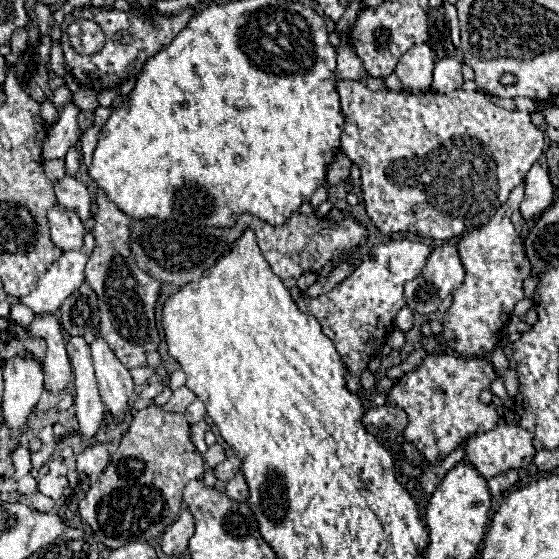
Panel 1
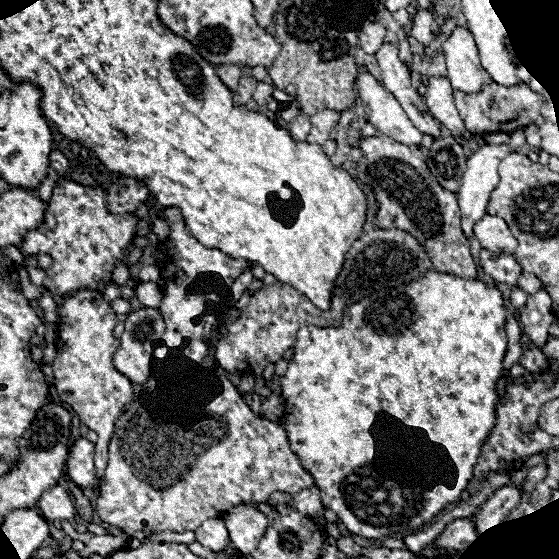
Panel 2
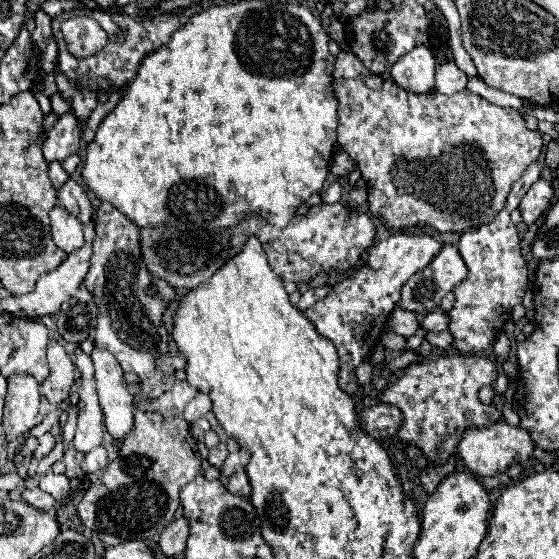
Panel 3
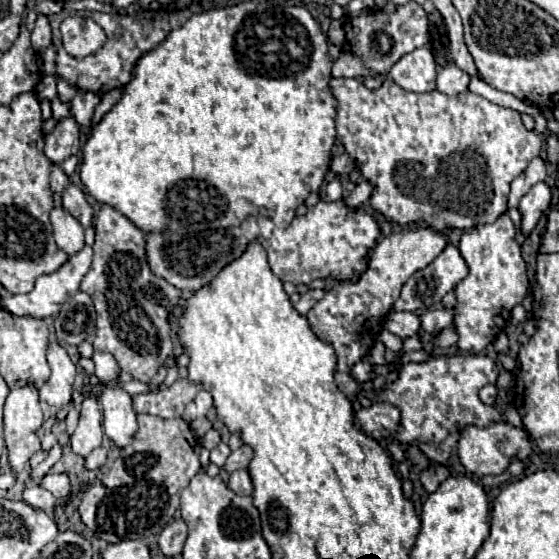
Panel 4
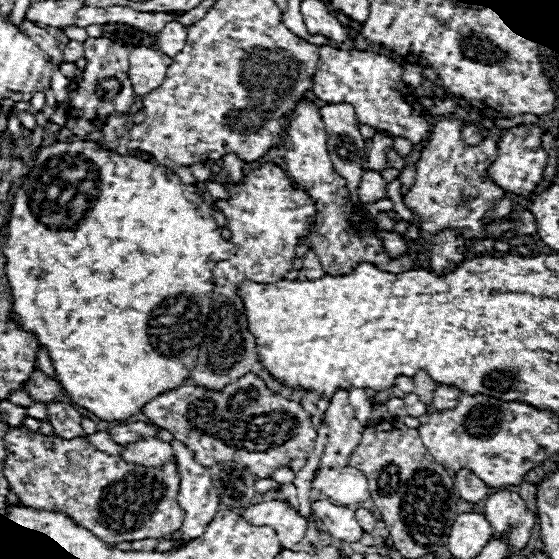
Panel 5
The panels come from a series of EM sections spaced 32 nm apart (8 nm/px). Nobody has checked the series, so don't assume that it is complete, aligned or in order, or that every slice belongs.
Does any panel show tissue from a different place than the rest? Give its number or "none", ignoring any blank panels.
none

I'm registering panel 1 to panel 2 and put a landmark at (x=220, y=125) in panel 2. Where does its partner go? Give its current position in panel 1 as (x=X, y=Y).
(x=268, y=445)

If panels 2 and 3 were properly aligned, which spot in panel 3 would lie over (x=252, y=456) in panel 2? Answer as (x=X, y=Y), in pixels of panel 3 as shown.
(x=379, y=131)

